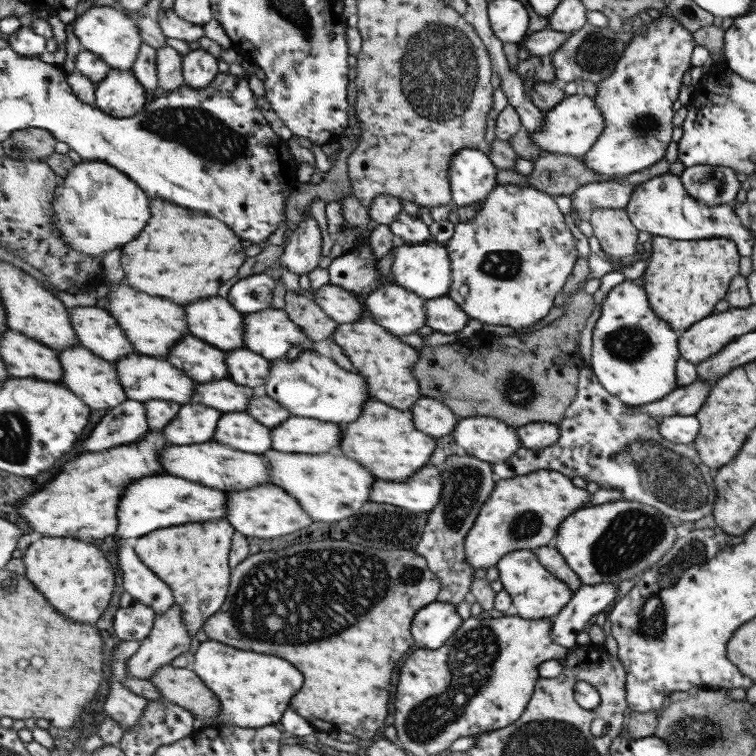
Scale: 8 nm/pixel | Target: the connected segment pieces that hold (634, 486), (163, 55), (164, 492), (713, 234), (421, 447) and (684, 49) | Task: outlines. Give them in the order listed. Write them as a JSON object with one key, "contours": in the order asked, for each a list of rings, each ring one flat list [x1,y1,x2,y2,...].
{"contours":[[[588,366,578,371,577,394,573,404,567,410,565,420,558,426,561,429,559,440,551,448,533,449,519,448,515,456,505,462,493,465,495,479,507,480,540,470,554,470,565,476,580,476,586,482,596,482,599,488,620,490,623,501,640,501,656,508,668,516,679,518,679,522,697,521,712,512,716,497,713,482,713,470,707,469,697,453,689,444,675,444,659,435,658,424,645,413,633,413,631,408,607,393,596,379,595,373]],[[171,46,157,51,158,77,160,87,174,91,186,84,184,81,184,56]],[[172,474,145,476,137,480,137,484,129,484,119,504,121,526,117,536,125,539,140,539,159,528,171,528,189,523,205,524,209,520,227,520,226,508,228,492,191,479,185,480]],[[666,172,647,179,641,184,634,186,633,192,627,201,624,211,630,223,639,231,647,232,651,235,662,236,673,240,699,240,724,238,735,243,740,256,750,256,751,247,755,244,750,232,739,223,730,203,707,206,704,202,695,200,689,195,685,195,680,178,677,175]],[[376,399,369,400,365,404,365,411,361,418,357,418,351,424,341,426,343,426,344,435,338,451,345,457,365,465,365,468,368,468,379,479,395,482,406,481,410,476,416,475,420,468,426,467,427,462,432,463,431,456,435,454,435,448,437,448,436,437,429,436,429,433,417,429,411,410,401,411]],[[659,15,633,34,629,44,624,44,623,54,616,61,611,72,596,82,596,93,592,97,594,105,603,117,603,128,590,149,581,157,582,163,595,174,607,178,621,178,639,172,657,162,665,154,667,143,671,140,671,105,681,88,681,78,690,69,690,55,696,46,692,33,685,30,671,15]]]}

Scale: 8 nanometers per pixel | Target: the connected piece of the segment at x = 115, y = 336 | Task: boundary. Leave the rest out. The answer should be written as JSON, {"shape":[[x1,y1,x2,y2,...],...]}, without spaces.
{"shape":[[78,306,70,309,70,315,80,344,101,358,115,363,124,356,139,353,120,322,106,308]]}

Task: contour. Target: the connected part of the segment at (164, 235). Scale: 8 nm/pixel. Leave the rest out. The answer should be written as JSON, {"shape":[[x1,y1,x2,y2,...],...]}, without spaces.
{"shape":[[153,200,149,228,145,228,133,244,124,246,120,264,125,280,133,288,186,305,219,294,219,288,237,276,245,264,245,248,243,238,225,221,199,216,193,210,189,212,187,208,167,200]]}

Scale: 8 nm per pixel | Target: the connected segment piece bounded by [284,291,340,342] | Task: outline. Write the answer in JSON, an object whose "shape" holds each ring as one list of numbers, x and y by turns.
{"shape":[[288,291,284,308,293,322,314,342,327,340,339,328,335,322,315,300,305,295]]}

